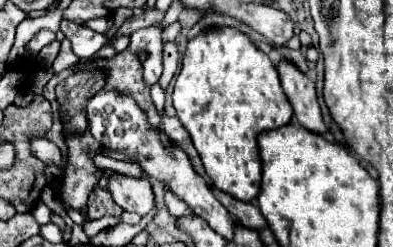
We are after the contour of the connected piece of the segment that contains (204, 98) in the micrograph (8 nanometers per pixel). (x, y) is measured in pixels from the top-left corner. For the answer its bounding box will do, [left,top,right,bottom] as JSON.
[173,27,327,203]

